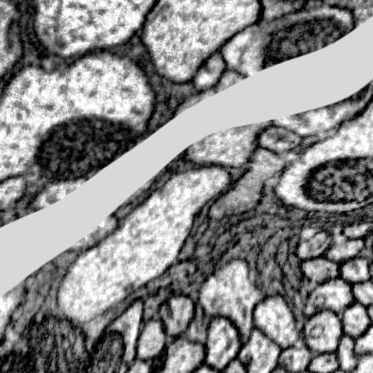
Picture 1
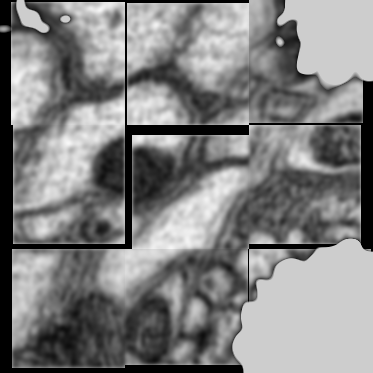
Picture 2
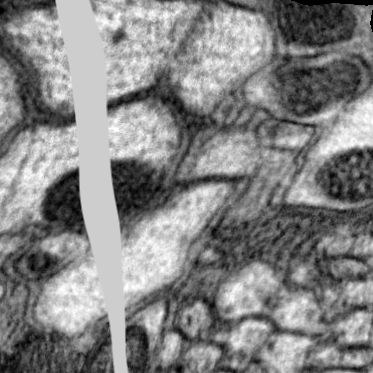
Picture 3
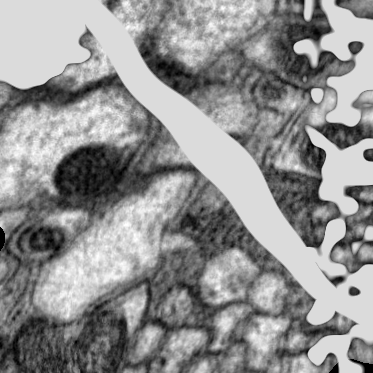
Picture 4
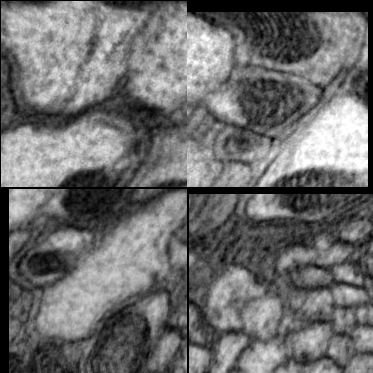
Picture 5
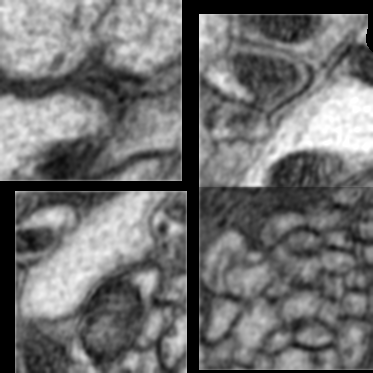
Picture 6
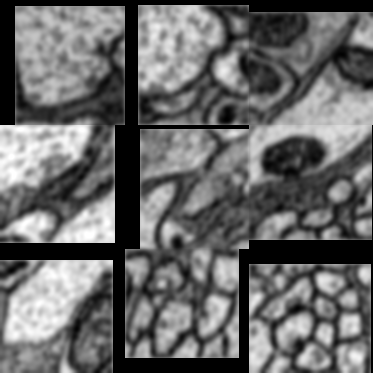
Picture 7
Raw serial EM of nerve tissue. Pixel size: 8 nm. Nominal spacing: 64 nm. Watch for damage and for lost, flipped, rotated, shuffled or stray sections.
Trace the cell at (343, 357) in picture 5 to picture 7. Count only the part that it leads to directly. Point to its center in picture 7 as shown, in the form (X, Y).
(324, 331)

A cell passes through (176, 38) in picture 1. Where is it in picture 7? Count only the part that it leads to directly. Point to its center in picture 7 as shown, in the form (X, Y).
(169, 45)

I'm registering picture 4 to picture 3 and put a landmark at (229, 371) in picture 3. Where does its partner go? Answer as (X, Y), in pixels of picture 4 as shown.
(220, 353)

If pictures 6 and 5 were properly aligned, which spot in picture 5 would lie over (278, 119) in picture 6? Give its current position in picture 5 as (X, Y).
(271, 140)

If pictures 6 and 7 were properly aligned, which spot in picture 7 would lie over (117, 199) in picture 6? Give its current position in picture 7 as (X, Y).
(109, 201)

